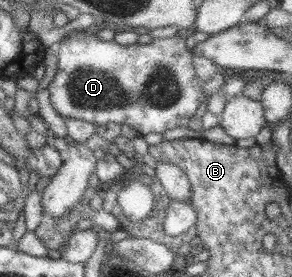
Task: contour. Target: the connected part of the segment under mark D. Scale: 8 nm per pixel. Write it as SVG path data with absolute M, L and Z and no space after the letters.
M86 30L70 31L67 35L60 38L58 41L58 62L57 70L53 76L52 81L47 85L48 101L63 119L78 119L85 121L92 125L98 126L104 123L115 123L116 125L128 125L137 131L141 137L147 133L162 133L167 129L174 129L174 127L187 127L190 118L194 116L194 111L198 109L198 105L204 101L204 94L202 92L199 79L195 77L193 65L191 62L192 53L186 49L184 39L174 34L167 38L152 38L147 44L132 44L132 45L118 45L114 41L102 41L98 36L87 33Z

